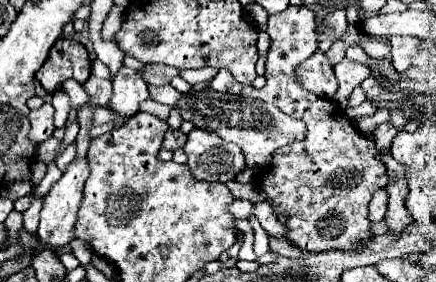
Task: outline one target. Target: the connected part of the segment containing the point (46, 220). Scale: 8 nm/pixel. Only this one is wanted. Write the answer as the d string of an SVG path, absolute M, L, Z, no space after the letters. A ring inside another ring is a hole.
M87 156L85 158L75 158L63 172L61 180L55 182L51 186L51 190L47 192L47 196L43 196L43 210L41 210L41 224L37 230L37 236L41 242L53 246L53 248L61 248L67 246L73 240L73 226L77 220L77 210L83 198L83 184L89 176L89 164L87 164Z

